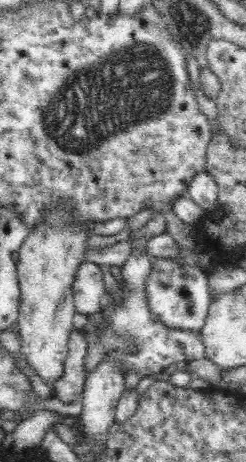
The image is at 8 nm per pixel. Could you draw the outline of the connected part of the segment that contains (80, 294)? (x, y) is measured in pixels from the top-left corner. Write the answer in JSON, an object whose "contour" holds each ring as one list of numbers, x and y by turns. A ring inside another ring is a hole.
{"contour":[[85,262,75,277,75,307,76,313,93,316,100,311,105,295,105,275,99,264]]}

